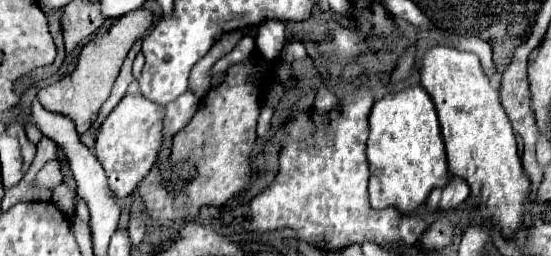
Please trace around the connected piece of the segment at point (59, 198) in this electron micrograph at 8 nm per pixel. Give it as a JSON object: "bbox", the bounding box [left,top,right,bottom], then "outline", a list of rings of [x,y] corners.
{"bbox":[52,181,76,215],"outline":[[[66,181],[54,189],[52,201],[54,201],[66,215],[74,215],[74,207],[76,207],[74,199],[76,199],[76,189],[74,189],[72,185],[68,185]]]}

